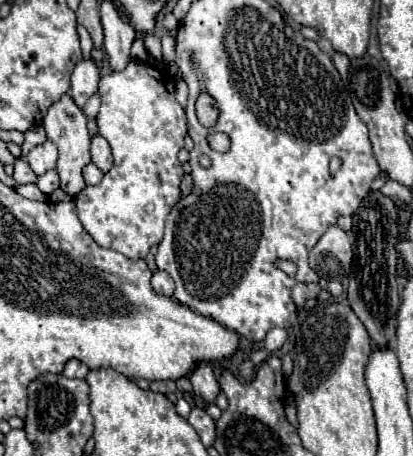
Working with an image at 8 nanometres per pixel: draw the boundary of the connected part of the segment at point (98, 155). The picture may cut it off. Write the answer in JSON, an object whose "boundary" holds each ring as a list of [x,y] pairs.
{"boundary":[[[101,134],[93,136],[93,142],[91,142],[91,162],[97,164],[103,172],[107,172],[113,166],[113,156],[111,156],[109,142]]]}

